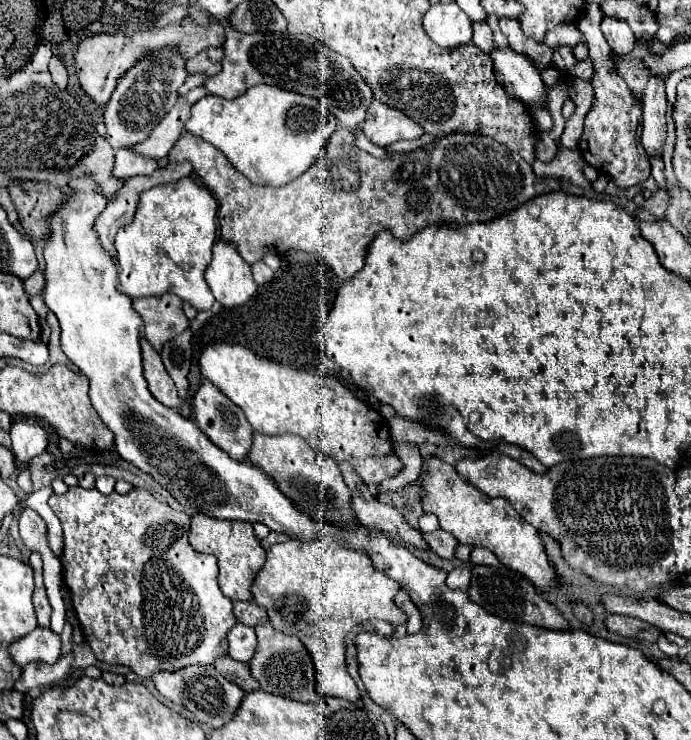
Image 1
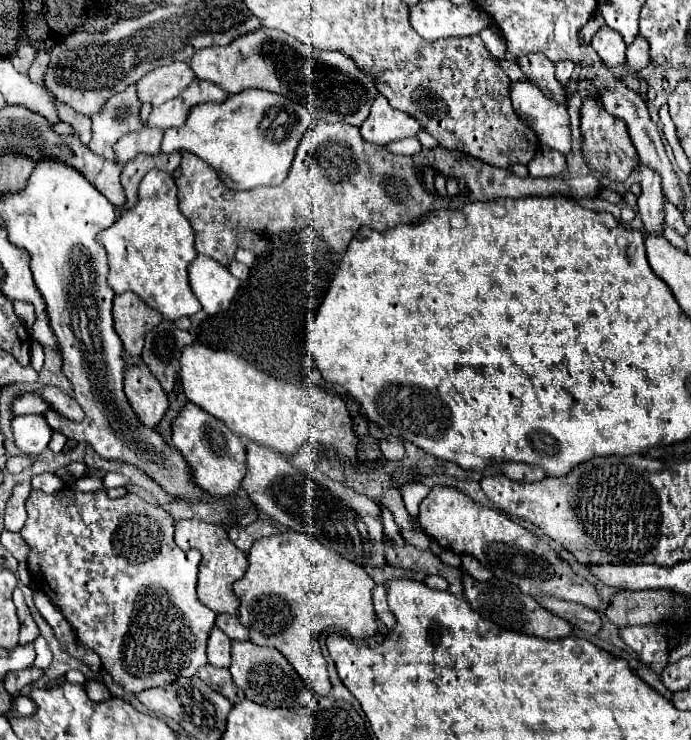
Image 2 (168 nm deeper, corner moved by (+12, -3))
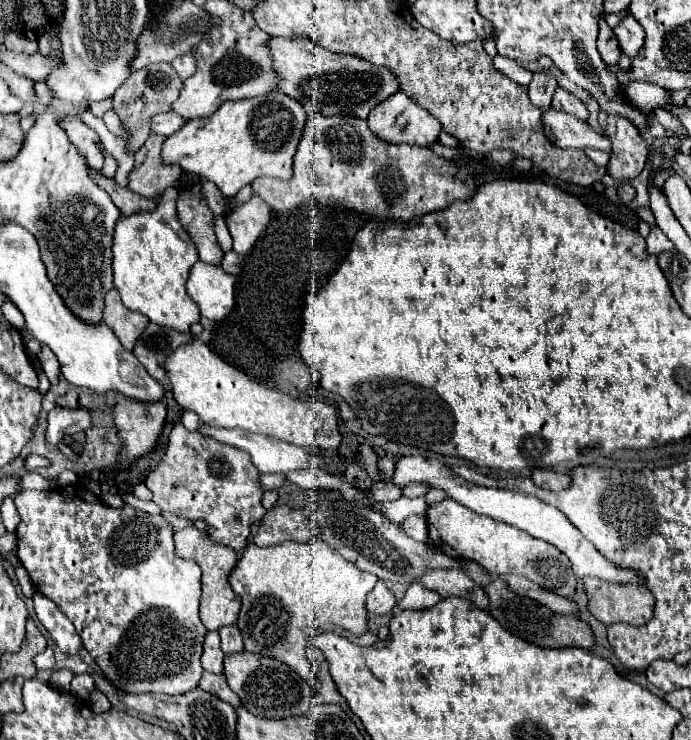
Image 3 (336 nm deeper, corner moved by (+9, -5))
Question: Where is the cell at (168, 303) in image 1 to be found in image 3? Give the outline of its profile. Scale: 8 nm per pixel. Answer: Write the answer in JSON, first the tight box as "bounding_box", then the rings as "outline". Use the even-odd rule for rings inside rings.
{"bounding_box":[105,289,149,351],"outline":[[[111,289],[105,297],[105,323],[111,327],[111,331],[117,335],[127,351],[133,351],[137,339],[149,325],[143,313],[135,313],[123,305],[115,289]]]}

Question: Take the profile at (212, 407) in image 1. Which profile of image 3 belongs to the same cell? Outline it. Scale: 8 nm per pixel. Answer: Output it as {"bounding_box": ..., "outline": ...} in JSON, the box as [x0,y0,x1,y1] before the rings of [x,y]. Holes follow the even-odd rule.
{"bounding_box":[145,423,265,553],"outline":[[[175,423],[171,429],[167,451],[157,469],[147,475],[145,485],[153,493],[153,501],[161,511],[193,521],[205,521],[211,539],[233,547],[237,553],[245,549],[251,523],[261,521],[265,515],[261,505],[263,491],[259,485],[259,471],[251,463],[247,451],[203,437],[201,431],[187,431],[181,423]]]}

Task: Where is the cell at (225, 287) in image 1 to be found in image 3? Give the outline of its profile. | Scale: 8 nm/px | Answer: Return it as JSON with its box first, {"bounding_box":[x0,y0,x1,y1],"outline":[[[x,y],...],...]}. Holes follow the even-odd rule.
{"bounding_box":[187,261,235,319],"outline":[[[197,261],[187,279],[187,293],[197,303],[203,317],[225,319],[235,305],[235,277],[221,267]]]}

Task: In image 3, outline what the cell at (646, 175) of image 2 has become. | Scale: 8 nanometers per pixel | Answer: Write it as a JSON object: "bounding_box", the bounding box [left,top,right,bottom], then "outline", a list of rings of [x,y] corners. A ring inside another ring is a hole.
{"bounding_box":[647,225,673,255],"outline":[[[653,225],[647,235],[647,251],[651,255],[659,255],[659,253],[671,251],[671,249],[673,249],[673,245],[671,245],[671,241],[667,241],[667,235],[657,225]]]}

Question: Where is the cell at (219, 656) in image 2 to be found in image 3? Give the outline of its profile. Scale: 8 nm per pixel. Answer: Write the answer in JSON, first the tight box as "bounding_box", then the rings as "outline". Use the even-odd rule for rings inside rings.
{"bounding_box":[203,631,223,673],"outline":[[[209,631],[203,643],[203,669],[209,673],[223,673],[223,651],[221,651],[221,643],[219,643],[219,633],[217,631]]]}

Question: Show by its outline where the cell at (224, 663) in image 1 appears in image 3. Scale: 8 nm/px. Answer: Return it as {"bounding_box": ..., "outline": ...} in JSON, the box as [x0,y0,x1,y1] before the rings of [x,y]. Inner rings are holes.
{"bounding_box":[199,673,241,707],"outline":[[[203,673],[201,681],[199,681],[199,687],[207,693],[213,693],[217,695],[221,701],[227,701],[229,705],[233,707],[239,707],[241,701],[239,701],[239,695],[233,693],[227,685],[227,679],[223,675],[215,675],[215,673]]]}

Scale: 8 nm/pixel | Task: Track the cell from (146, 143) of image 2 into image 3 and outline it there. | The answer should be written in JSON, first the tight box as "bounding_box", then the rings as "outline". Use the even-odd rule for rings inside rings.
{"bounding_box":[151,113,185,137],"outline":[[[159,113],[151,119],[151,133],[157,133],[157,135],[163,135],[163,137],[169,137],[171,133],[175,133],[185,121],[177,115],[177,113]]]}

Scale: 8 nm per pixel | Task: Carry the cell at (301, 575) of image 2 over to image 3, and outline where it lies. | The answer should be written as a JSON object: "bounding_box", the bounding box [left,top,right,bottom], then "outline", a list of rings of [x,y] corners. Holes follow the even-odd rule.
{"bounding_box":[229,541,377,679],"outline":[[[287,541],[271,547],[249,545],[229,575],[229,583],[243,601],[237,625],[243,633],[245,649],[275,657],[303,679],[311,679],[317,667],[307,659],[307,647],[313,645],[309,639],[315,641],[321,635],[313,637],[315,631],[329,623],[345,627],[353,635],[365,635],[365,595],[375,587],[377,577],[363,573],[321,541]]]}

